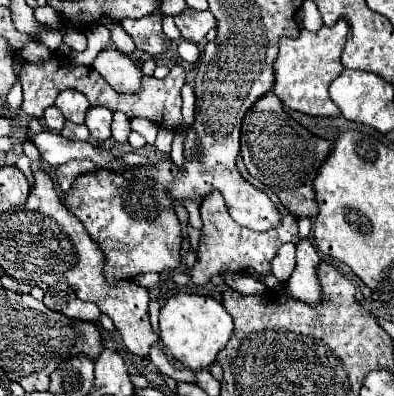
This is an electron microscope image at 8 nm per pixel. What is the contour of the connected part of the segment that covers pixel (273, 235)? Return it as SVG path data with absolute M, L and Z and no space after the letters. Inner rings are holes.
M238 155L236 159L236 166L238 171L242 173L242 177L251 183L254 187L264 191L278 207L278 211L282 211L282 221L278 227L270 229L270 231L252 231L248 227L238 227L232 217L228 215L228 209L224 205L224 199L220 193L212 193L210 197L206 197L200 205L200 217L202 217L202 237L200 237L200 247L198 247L198 263L194 265L192 269L192 281L196 285L204 285L210 281L212 275L218 275L218 273L232 273L232 275L240 275L242 271L248 273L250 269L256 271L256 273L268 273L270 271L270 261L274 259L274 255L278 253L278 249L284 245L284 243L298 243L300 237L298 237L298 223L294 217L290 217L290 213L286 213L286 207L282 203L278 203L279 199L277 195L274 195L268 187L258 181L257 179L250 177L250 173L246 171L244 167L244 161L242 157Z

